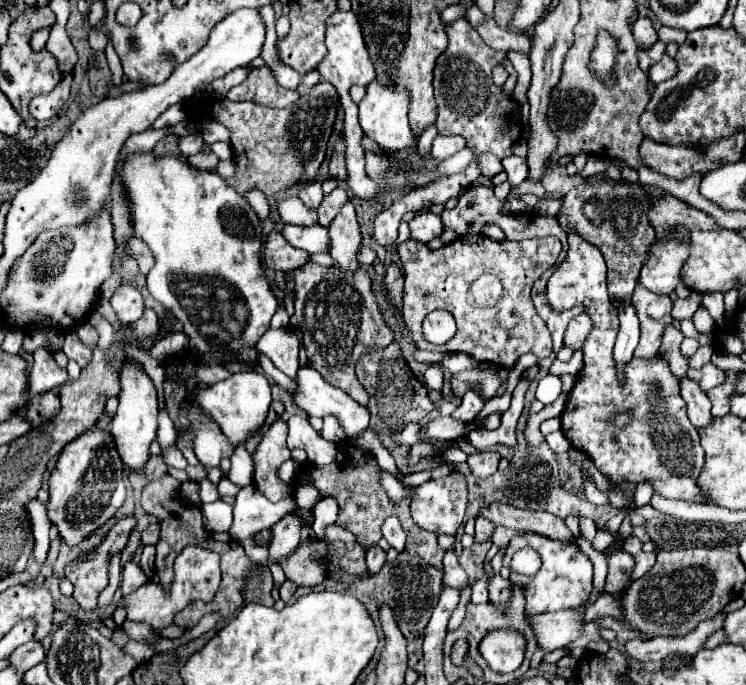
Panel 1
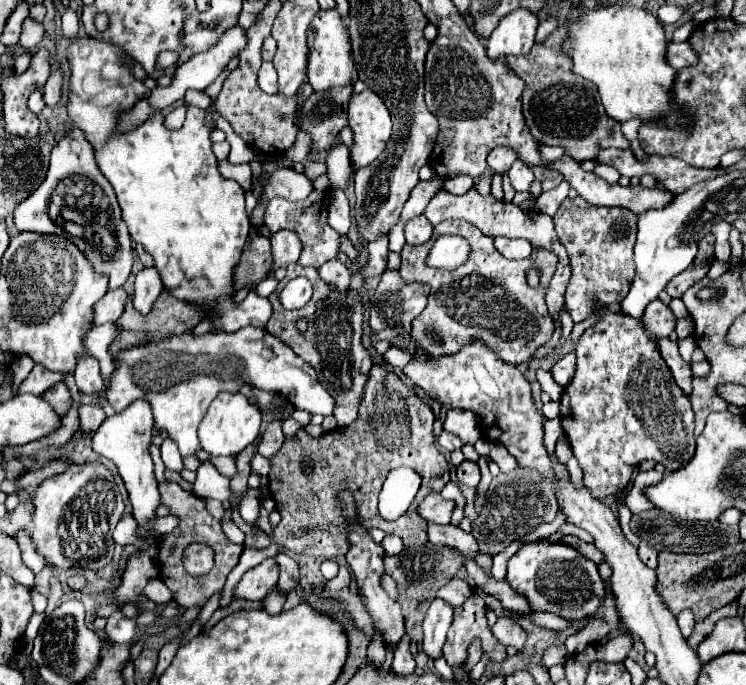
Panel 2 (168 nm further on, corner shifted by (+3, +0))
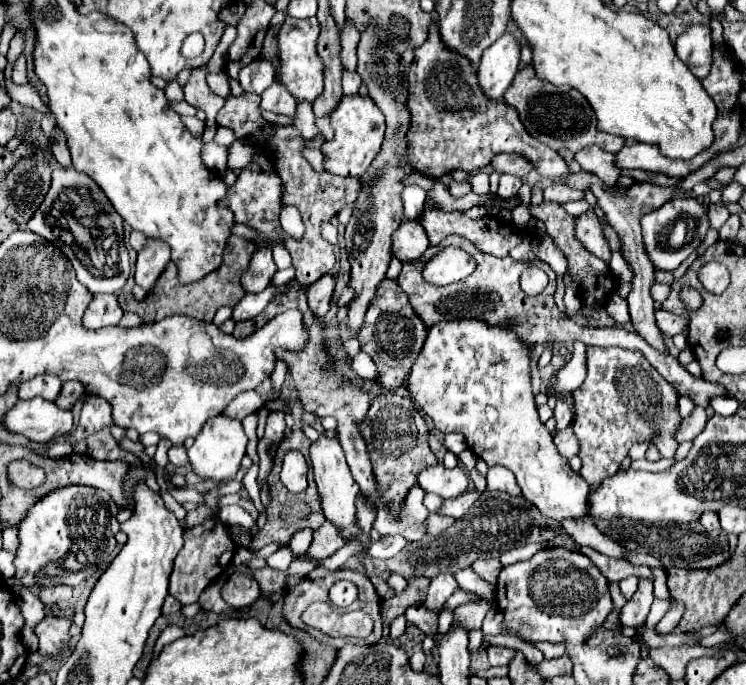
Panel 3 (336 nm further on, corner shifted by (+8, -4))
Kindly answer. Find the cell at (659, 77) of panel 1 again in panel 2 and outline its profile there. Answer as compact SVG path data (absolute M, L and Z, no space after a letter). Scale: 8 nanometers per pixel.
M669 42L667 46L667 56L665 56L665 62L673 68L673 70L681 70L681 68L687 68L689 64L695 64L695 52L691 50L691 46L687 42L681 42L681 44L675 44L675 42Z

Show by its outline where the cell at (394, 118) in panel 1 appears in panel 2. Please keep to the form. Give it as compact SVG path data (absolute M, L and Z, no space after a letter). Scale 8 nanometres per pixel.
M363 90L349 100L349 126L355 132L351 162L361 168L371 164L391 138L391 114L385 102L373 92Z

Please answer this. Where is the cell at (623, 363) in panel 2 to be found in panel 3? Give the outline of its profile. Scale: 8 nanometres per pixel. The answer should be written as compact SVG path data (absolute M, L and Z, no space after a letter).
M598 348L586 350L586 380L574 392L574 432L580 442L582 468L580 476L596 490L606 476L618 472L632 444L640 440L654 440L662 458L676 454L678 442L674 440L680 414L676 410L676 390L648 364L642 352L624 348Z

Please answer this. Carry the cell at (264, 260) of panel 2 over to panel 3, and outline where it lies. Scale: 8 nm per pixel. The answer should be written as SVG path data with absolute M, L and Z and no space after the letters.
M230 236L228 244L224 248L222 266L216 272L210 272L208 276L204 276L202 280L196 280L192 284L180 284L178 268L176 268L176 264L170 262L166 266L166 270L162 272L162 276L158 278L156 286L148 292L148 296L142 302L138 302L132 294L120 294L118 302L120 302L122 310L136 312L146 322L158 322L158 320L162 320L166 316L172 316L172 314L186 314L186 316L198 318L202 322L212 322L212 318L214 318L214 314L220 306L236 306L238 300L244 296L244 290L240 286L240 276L248 268L254 250L256 250L256 246L250 240Z

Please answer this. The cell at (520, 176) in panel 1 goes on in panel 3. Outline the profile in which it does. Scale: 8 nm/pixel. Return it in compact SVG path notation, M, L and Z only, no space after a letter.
M500 176L500 186L498 186L498 196L500 198L512 198L516 196L518 188L522 186L522 180L516 176Z

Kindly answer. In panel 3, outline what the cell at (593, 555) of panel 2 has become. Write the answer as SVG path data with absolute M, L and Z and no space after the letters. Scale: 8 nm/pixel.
M592 550L592 562L598 566L598 570L610 580L610 582L620 582L628 576L636 576L638 578L647 578L653 581L654 576L651 568L646 565L634 565L628 560L616 560L610 556L604 556L596 550Z

